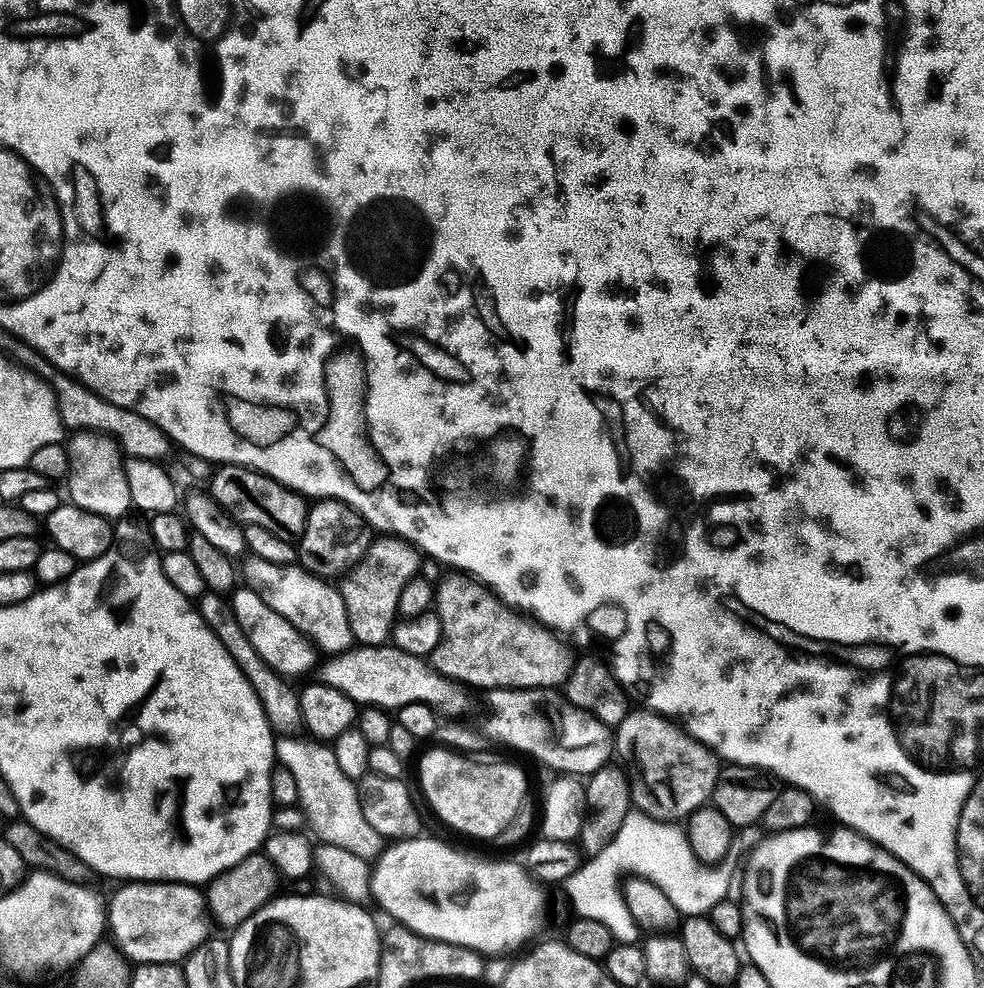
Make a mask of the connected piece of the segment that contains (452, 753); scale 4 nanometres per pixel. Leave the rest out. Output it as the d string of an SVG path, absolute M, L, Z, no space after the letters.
M435 746L420 760L420 788L430 807L444 824L456 832L477 836L480 840L495 841L510 818L518 814L518 806L529 795L528 776L516 764L479 764L447 746Z

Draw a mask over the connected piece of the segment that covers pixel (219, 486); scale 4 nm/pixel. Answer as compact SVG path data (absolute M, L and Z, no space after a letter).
M221 464L210 477L210 495L218 502L222 511L227 512L237 524L253 524L278 534L278 538L299 541L306 530L306 518L310 507L309 501L293 488L282 486L274 478L262 474L242 464Z

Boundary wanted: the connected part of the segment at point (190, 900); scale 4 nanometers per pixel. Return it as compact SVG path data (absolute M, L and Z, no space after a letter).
M124 882L107 901L107 927L116 946L129 961L136 964L174 964L188 959L198 946L209 939L211 928L208 901L205 893L195 884L173 884L171 882Z

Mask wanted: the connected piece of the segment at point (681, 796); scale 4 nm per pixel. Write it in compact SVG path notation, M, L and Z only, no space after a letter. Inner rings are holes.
M643 710L644 712L629 711L626 718L614 728L614 752L617 757L625 756L632 764L640 764L640 772L632 772L631 803L641 812L652 816L655 820L669 822L683 821L694 810L704 807L712 799L712 791L720 777L721 761L712 749L698 742L677 721L660 715L659 712ZM644 780L652 787L652 792L644 792Z

